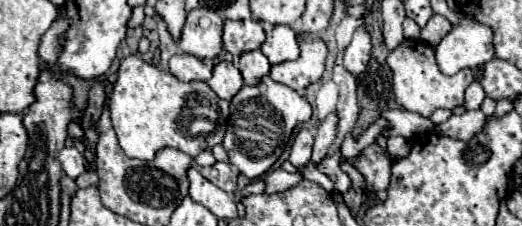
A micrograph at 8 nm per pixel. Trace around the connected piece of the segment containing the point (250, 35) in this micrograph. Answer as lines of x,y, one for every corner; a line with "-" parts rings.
226,20
224,24
224,50
240,56
258,50
264,42
264,30
258,20

